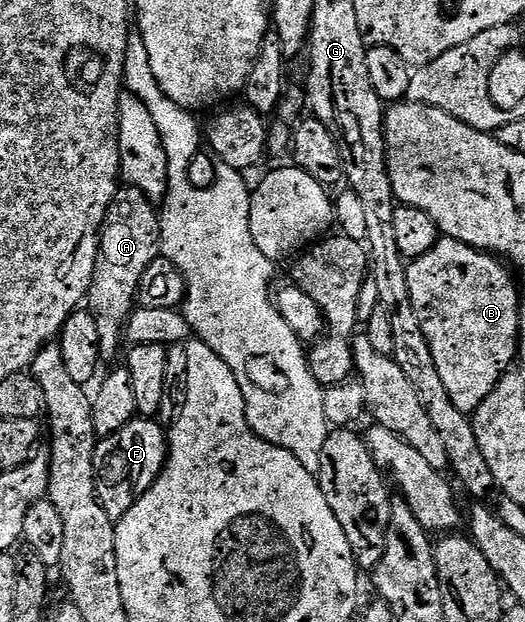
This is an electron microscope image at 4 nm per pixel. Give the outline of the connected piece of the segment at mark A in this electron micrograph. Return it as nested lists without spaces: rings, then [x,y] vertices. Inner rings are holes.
[[[134,189],[124,190],[115,196],[109,205],[99,234],[99,255],[96,257],[96,272],[85,300],[91,315],[96,319],[100,338],[100,353],[104,360],[111,359],[119,351],[119,342],[124,342],[124,328],[135,311],[138,286],[150,263],[161,255],[159,246],[159,215],[152,202]]]

